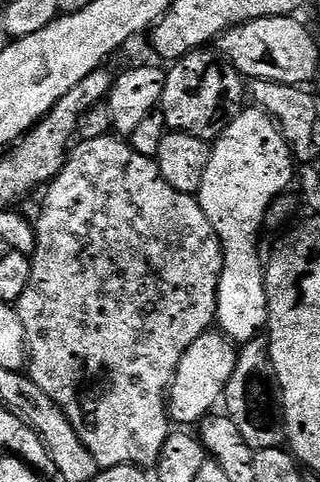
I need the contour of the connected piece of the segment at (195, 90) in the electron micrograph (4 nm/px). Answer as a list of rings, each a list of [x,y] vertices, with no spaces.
[[[207,46],[192,50],[169,65],[166,72],[164,94],[162,95],[160,110],[164,114],[164,122],[169,131],[192,134],[201,140],[213,142],[242,113],[244,101],[247,99],[247,96],[248,88],[244,83],[243,76],[226,61],[225,56],[221,52]]]

